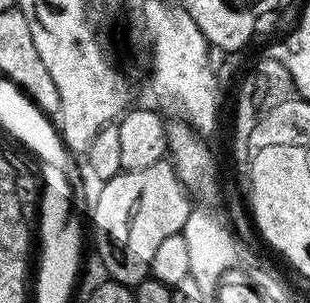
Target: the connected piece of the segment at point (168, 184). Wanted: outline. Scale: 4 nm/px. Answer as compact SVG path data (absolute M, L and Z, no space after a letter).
M168 159L155 162L143 170L122 170L115 178L104 181L93 204L93 240L97 243L97 256L109 271L108 279L126 286L142 284L150 275L149 263L155 258L155 249L171 234L181 232L191 211L191 197L179 182Z

